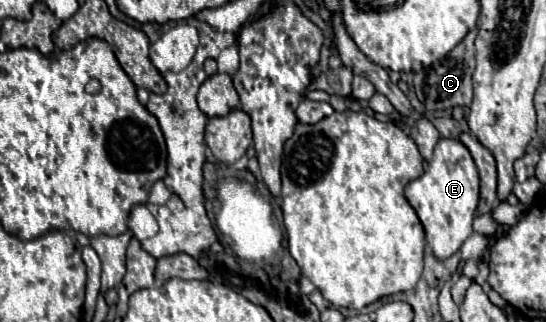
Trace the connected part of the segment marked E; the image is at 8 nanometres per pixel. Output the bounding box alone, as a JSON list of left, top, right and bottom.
[406,138,478,260]

